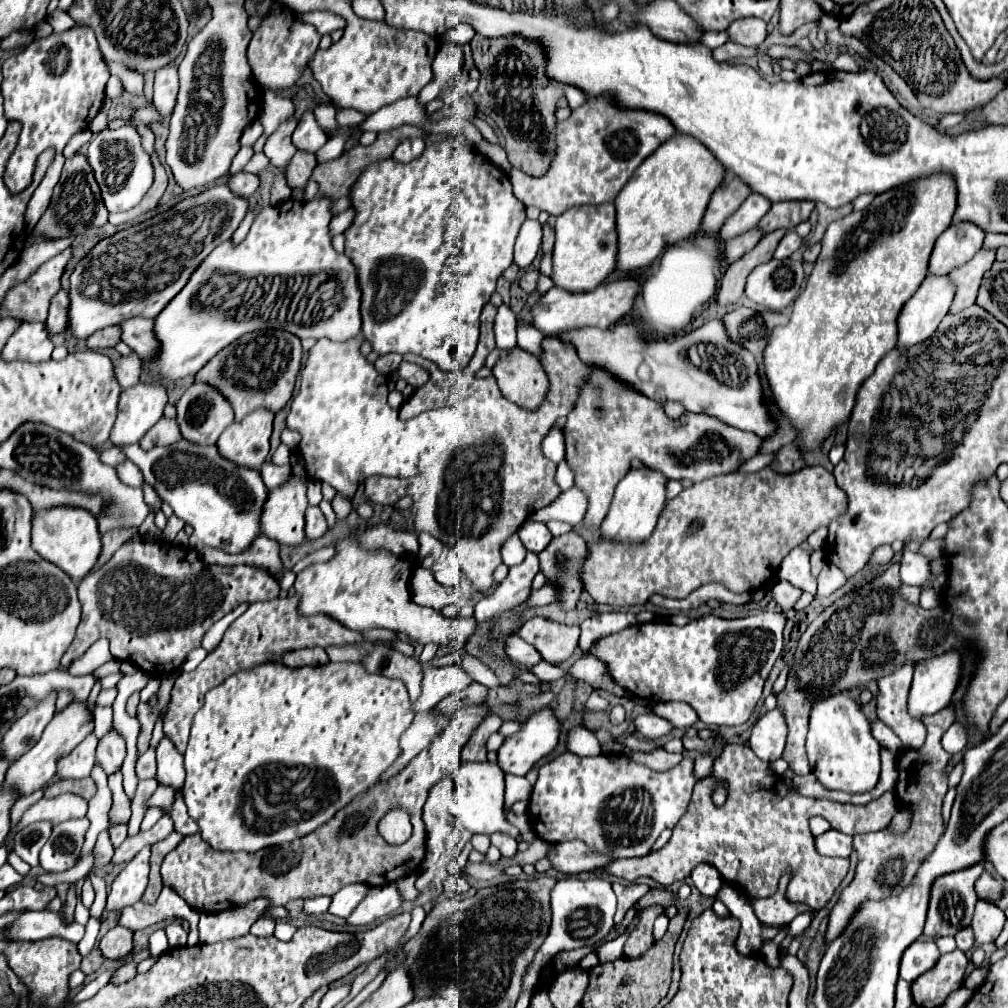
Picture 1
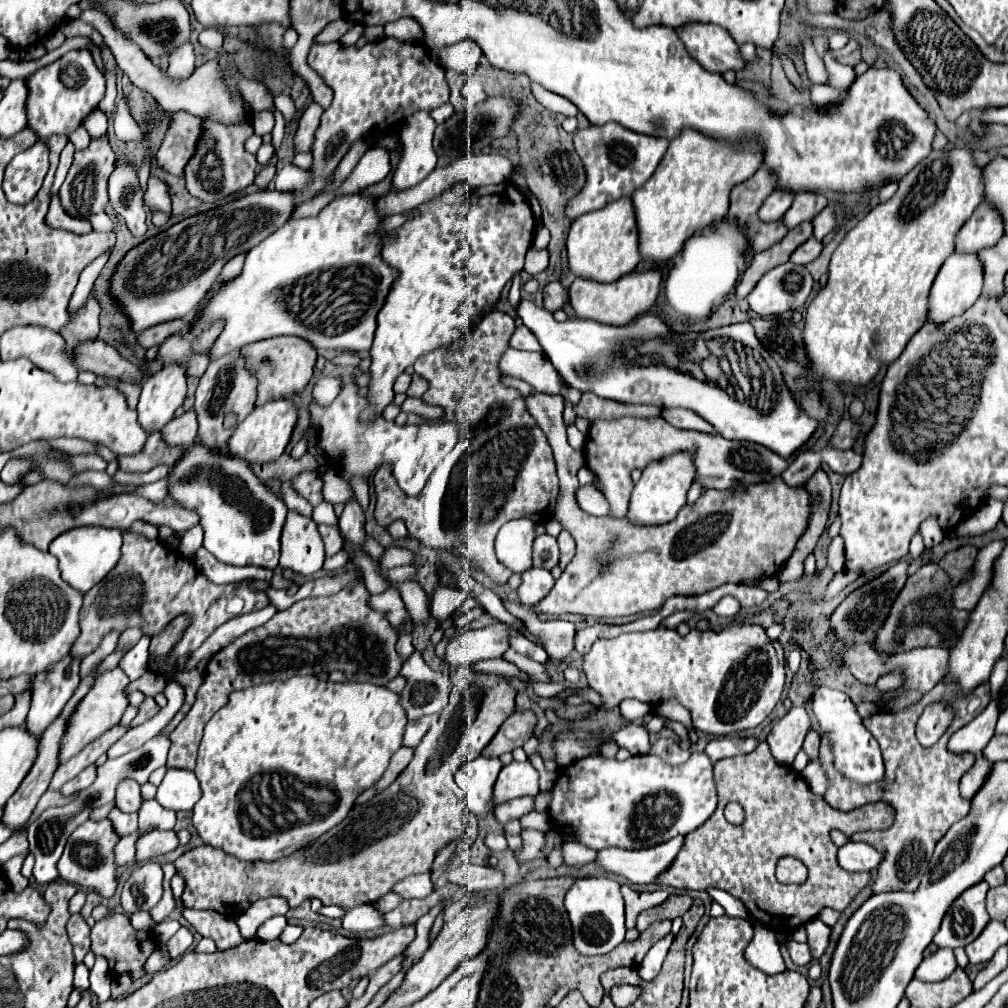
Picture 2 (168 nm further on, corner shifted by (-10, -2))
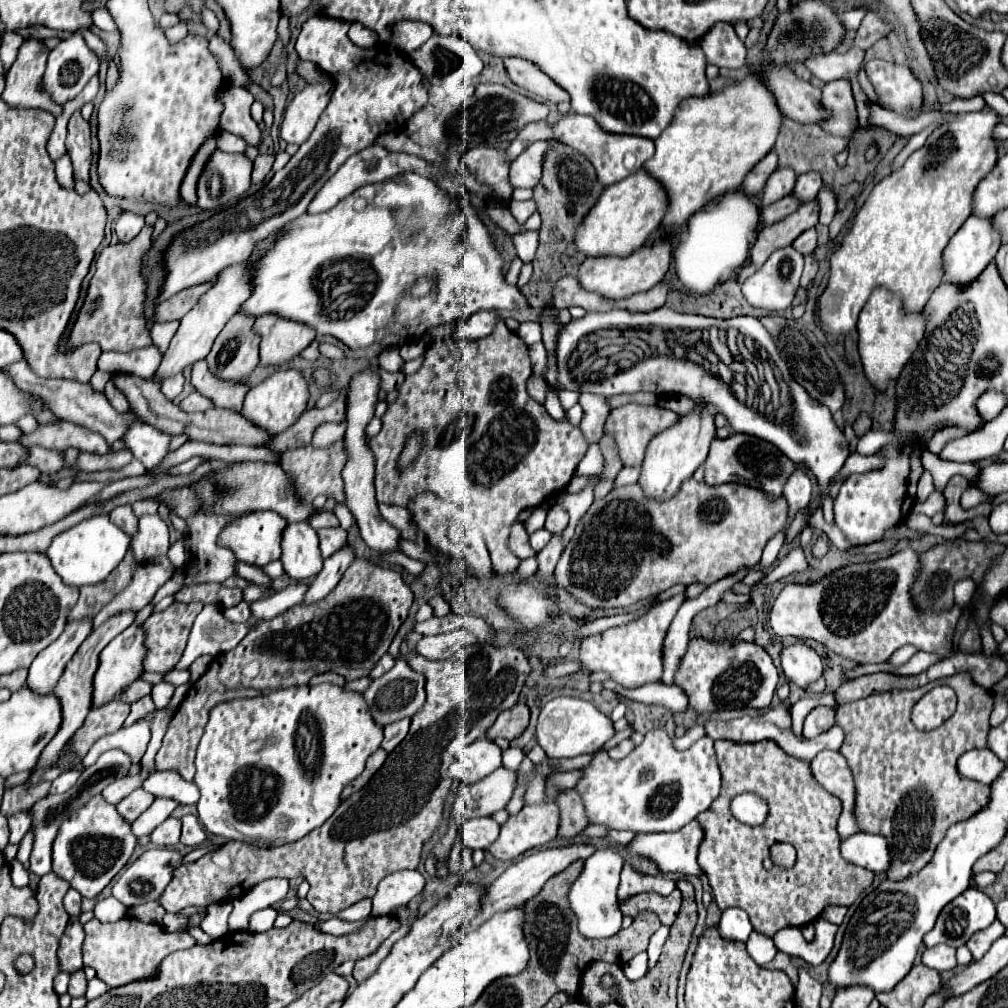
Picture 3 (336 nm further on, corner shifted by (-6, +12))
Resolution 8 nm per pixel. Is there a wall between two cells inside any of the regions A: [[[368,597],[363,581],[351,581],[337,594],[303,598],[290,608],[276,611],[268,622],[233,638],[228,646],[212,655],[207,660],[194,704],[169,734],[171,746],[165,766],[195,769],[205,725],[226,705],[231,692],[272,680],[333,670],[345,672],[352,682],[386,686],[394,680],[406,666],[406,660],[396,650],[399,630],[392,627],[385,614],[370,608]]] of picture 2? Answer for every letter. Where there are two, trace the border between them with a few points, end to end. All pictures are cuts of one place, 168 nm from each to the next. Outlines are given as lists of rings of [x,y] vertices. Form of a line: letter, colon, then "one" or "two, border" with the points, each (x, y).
A: one

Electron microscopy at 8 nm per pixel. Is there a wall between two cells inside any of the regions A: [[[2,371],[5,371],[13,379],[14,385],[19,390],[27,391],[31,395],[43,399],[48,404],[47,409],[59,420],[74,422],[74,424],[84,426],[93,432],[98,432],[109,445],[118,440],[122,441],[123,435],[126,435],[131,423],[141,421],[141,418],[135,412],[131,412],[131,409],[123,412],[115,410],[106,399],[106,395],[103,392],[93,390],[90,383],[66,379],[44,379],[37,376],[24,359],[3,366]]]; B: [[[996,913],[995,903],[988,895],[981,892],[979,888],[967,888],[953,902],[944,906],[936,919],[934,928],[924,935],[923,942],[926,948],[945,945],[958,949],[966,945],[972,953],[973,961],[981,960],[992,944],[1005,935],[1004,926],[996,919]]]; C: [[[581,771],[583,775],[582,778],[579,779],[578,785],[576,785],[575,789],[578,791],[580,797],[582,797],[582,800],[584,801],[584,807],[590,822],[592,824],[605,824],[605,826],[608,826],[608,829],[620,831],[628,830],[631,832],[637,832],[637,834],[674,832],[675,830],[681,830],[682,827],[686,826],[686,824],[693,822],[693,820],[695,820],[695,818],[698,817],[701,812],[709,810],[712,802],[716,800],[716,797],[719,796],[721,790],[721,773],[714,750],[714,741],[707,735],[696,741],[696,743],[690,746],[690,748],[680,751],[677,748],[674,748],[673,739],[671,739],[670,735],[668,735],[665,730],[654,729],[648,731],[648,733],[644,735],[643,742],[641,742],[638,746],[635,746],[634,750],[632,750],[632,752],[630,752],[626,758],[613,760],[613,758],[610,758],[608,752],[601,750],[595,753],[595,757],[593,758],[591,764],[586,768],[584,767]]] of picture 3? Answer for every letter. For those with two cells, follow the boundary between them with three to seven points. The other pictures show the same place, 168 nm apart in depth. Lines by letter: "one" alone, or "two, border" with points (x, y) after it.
A: one
B: two, border (997, 919), (984, 929), (976, 931), (967, 940), (966, 944)
C: one

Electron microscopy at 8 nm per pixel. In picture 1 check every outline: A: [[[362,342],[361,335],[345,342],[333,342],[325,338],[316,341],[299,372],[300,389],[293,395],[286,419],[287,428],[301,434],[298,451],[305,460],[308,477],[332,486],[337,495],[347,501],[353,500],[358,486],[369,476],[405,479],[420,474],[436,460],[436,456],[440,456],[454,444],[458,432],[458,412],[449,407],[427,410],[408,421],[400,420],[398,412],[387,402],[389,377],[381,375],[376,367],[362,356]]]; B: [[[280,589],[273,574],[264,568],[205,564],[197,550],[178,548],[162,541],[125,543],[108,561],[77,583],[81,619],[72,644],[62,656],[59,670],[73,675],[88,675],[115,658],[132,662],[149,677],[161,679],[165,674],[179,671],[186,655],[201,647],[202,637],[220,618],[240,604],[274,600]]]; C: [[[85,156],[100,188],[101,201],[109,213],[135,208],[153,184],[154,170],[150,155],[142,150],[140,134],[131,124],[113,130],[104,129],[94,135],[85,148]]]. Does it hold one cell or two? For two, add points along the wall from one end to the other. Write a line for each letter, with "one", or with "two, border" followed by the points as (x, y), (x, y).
A: one
B: two, border (113, 657), (109, 648), (110, 642), (105, 637), (100, 637), (69, 666), (68, 670)
C: one

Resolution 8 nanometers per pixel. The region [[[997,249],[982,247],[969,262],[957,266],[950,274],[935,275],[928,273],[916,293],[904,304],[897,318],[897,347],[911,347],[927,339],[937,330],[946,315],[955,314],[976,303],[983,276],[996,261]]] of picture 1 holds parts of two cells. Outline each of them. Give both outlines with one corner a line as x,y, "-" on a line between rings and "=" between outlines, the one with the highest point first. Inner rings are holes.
982,247
969,262
947,274
956,284
956,295
949,311
955,314
976,303
983,276
996,261
997,249
=
928,273
916,293
904,304
897,318
897,347
911,347
927,339
937,330
942,319
949,314
956,295
956,284
947,274
935,275

